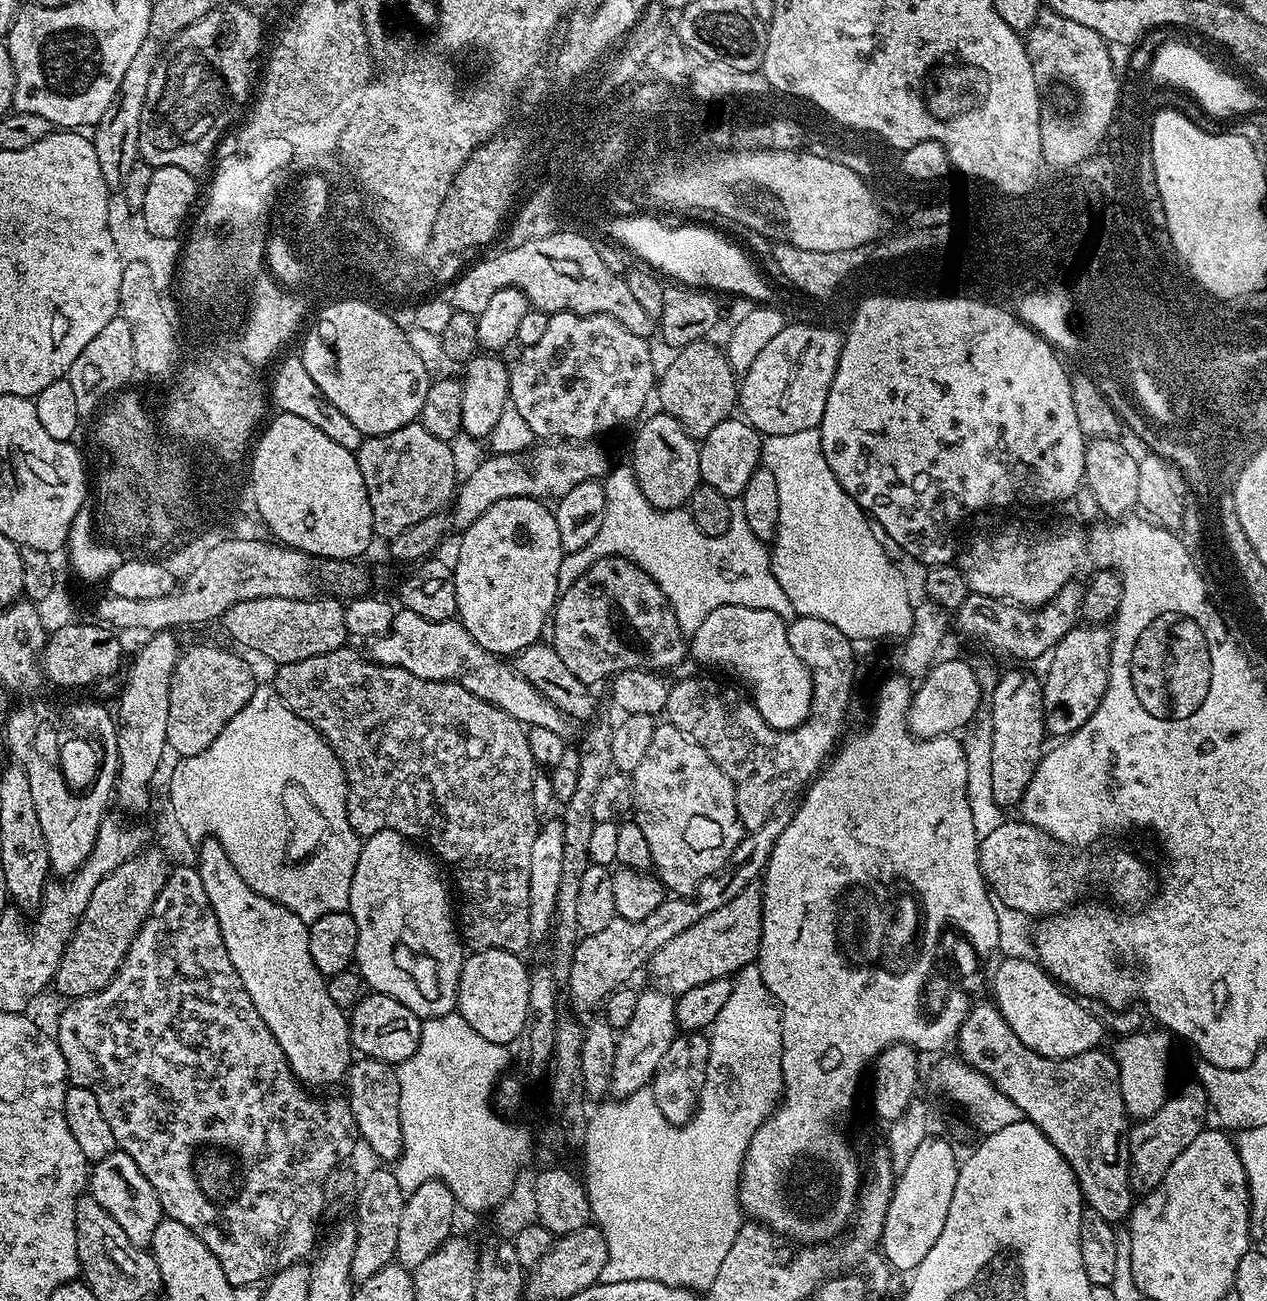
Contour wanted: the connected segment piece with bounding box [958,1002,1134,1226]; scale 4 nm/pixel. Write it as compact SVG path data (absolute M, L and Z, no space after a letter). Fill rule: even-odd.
M992 1002L969 1007L968 1017L960 1027L959 1044L959 1059L986 1074L1022 1110L1024 1119L1054 1142L1054 1150L1074 1170L1085 1205L1114 1226L1119 1225L1119 1220L1127 1221L1134 1207L1128 1149L1130 1117L1119 1088L1115 1055L1107 1056L1097 1047L1061 1060L1043 1057L1018 1040Z

